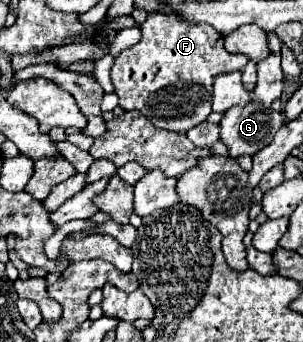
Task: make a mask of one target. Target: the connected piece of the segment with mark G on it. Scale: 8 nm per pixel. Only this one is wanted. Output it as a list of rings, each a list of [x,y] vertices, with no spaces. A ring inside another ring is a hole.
[[[250,101],[244,107],[228,109],[220,121],[220,139],[228,145],[230,157],[254,155],[272,143],[276,131],[284,125],[284,115]]]

